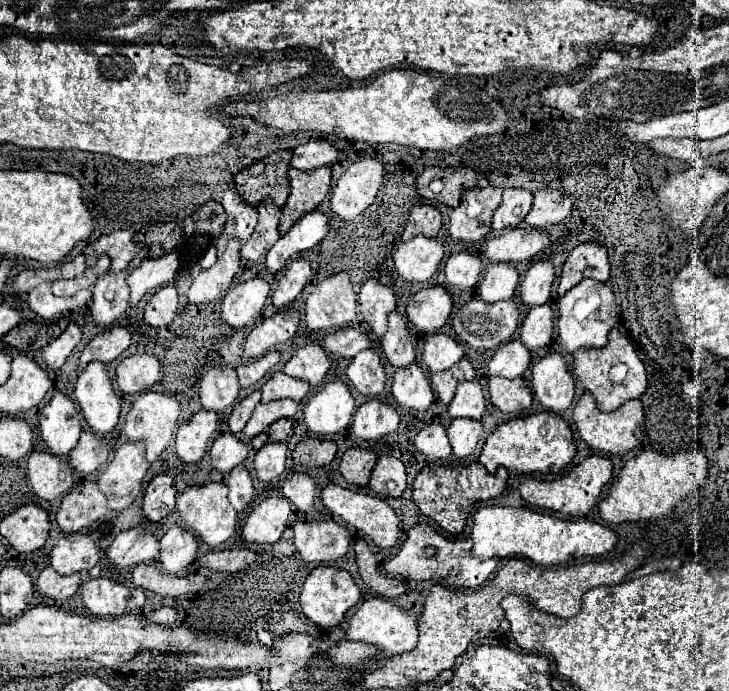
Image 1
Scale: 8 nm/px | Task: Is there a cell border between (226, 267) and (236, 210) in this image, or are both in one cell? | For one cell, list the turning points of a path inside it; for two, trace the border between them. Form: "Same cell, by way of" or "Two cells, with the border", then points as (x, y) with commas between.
Two cells, with the border (219, 257), (223, 255), (223, 252), (225, 252), (226, 247), (228, 246), (228, 243), (230, 241), (236, 239), (236, 241), (239, 241), (242, 245)

